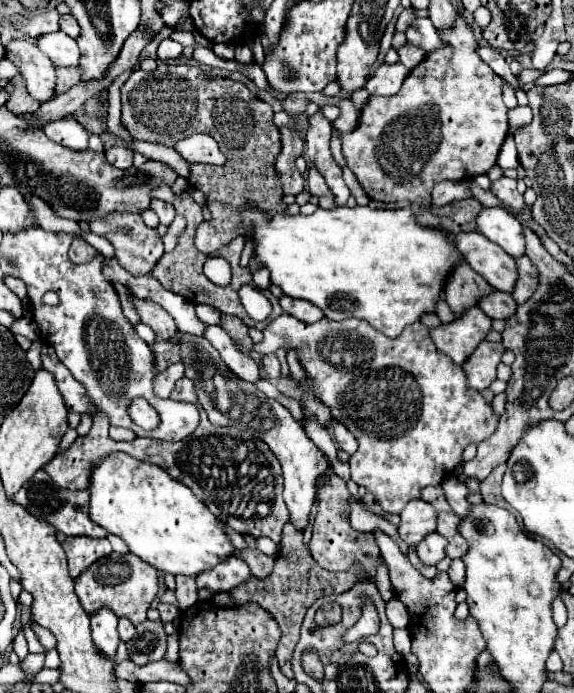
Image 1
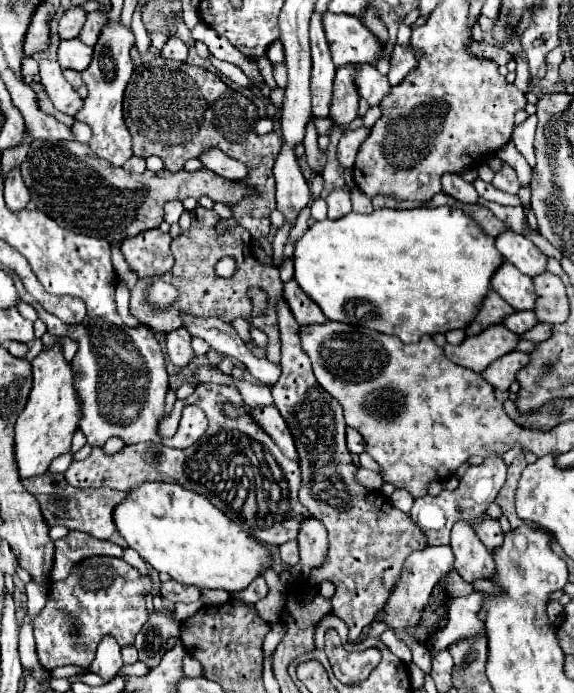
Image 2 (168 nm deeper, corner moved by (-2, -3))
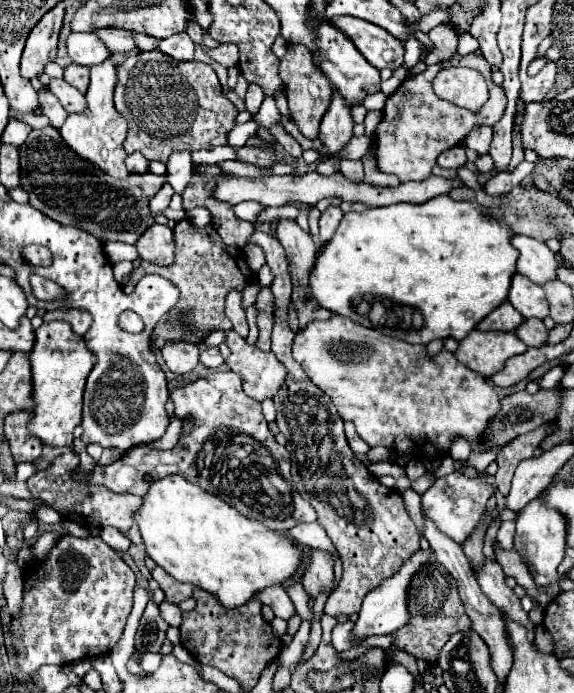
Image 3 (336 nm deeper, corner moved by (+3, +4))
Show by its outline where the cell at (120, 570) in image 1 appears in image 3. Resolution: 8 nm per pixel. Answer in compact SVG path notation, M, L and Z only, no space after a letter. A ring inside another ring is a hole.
M61 535L59 543L55 543L43 563L35 563L25 569L23 607L19 617L11 619L9 623L19 669L31 677L43 665L67 665L71 661L93 659L109 653L123 635L127 615L133 607L133 589L135 573L115 549L103 543L103 539L91 535L85 539Z

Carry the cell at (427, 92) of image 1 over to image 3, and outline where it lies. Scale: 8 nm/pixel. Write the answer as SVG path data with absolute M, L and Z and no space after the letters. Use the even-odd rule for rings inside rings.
M455 55L447 63L427 67L425 73L405 79L401 87L387 99L383 121L379 123L375 133L375 145L377 145L375 151L377 151L379 169L383 173L397 175L401 183L427 179L437 163L437 155L459 145L475 125L495 125L503 117L505 101L507 101L505 91L491 81L491 65L479 55L467 55L467 57ZM445 67L469 67L469 69L477 69L479 73L485 73L485 81L489 87L489 101L483 105L479 113L471 113L435 95L433 79Z

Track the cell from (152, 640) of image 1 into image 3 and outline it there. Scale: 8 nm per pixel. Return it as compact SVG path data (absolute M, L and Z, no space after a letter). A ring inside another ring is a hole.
M149 601L143 613L143 619L139 621L139 629L135 635L135 643L137 643L137 651L151 651L151 653L159 653L163 641L165 641L165 631L167 631L167 623L161 619L159 615L159 607Z

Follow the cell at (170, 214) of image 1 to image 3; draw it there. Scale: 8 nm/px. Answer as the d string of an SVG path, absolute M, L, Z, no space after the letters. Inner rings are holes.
M165 183L159 193L151 199L151 211L157 213L157 211L163 211L169 207L169 201L171 201L171 195L173 195L173 187L169 183Z

